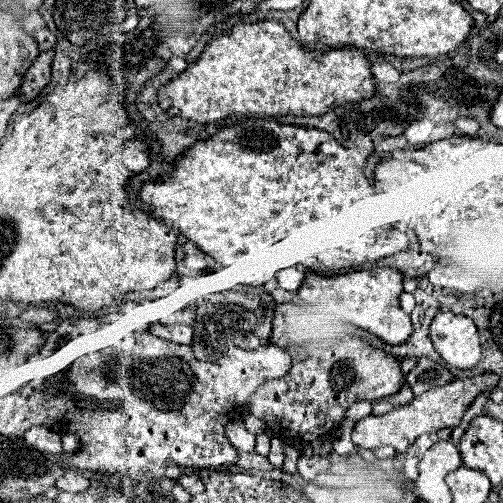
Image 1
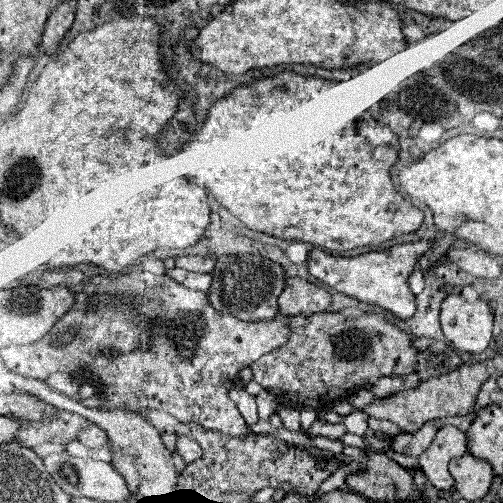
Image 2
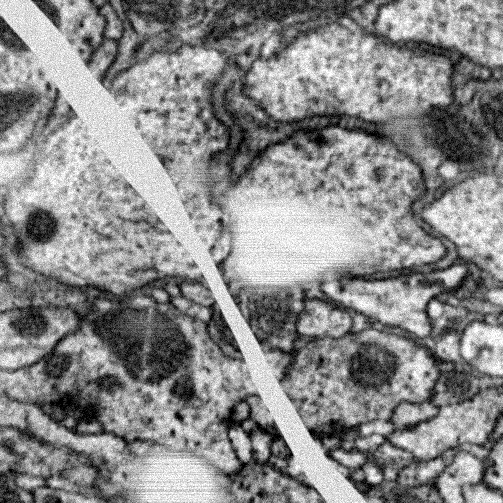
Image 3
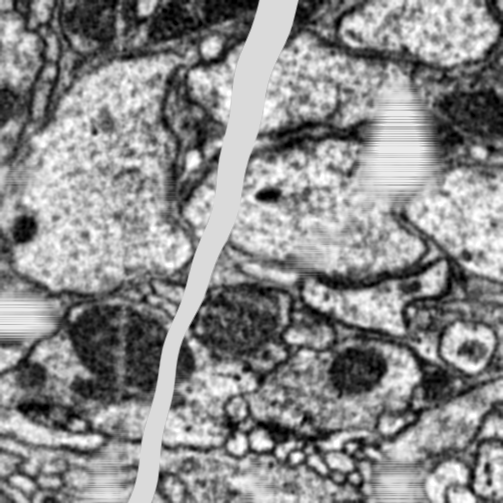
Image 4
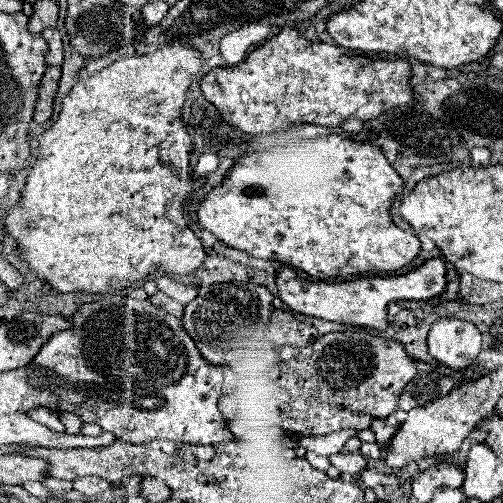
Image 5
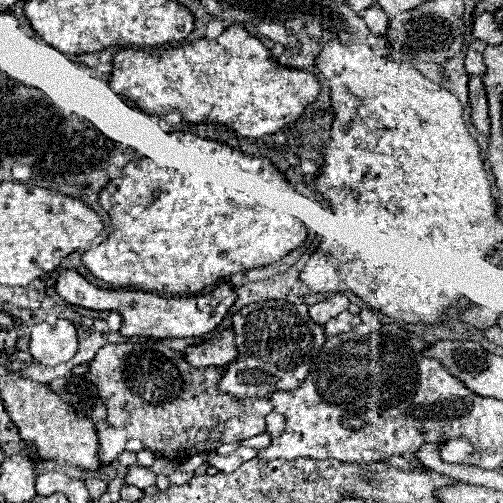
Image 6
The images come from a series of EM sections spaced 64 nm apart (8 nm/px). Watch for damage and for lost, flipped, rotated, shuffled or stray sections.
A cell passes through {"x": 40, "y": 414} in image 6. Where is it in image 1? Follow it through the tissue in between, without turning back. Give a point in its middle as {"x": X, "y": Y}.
{"x": 444, "y": 407}

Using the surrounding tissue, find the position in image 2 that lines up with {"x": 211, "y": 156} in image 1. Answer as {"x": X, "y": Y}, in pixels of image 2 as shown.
{"x": 231, "y": 103}

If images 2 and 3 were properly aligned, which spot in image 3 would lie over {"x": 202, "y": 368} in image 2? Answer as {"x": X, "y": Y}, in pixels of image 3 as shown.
{"x": 200, "y": 401}

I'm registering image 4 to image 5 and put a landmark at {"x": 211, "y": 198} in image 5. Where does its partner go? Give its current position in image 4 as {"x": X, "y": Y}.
{"x": 201, "y": 196}

